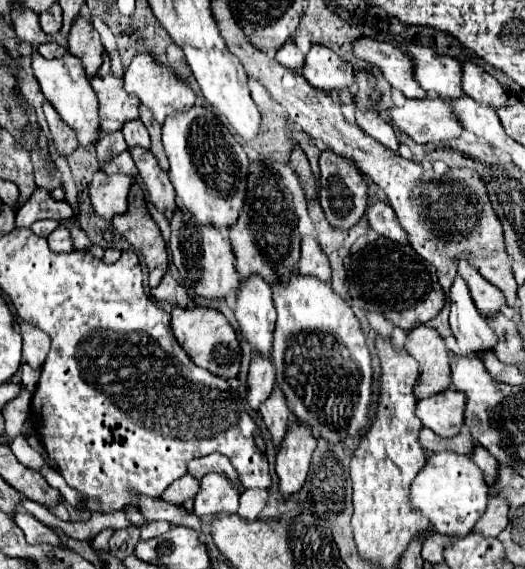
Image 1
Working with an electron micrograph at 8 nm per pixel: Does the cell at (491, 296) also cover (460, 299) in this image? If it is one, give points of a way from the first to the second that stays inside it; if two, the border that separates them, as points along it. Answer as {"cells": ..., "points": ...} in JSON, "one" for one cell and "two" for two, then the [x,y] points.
{"cells":"two","points":[[458,274],[467,282],[477,309],[486,318]]}

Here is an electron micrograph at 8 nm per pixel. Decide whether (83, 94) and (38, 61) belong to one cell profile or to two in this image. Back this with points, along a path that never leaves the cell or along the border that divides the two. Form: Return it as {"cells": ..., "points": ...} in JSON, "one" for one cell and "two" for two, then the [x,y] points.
{"cells":"one","points":[[62,80]]}

